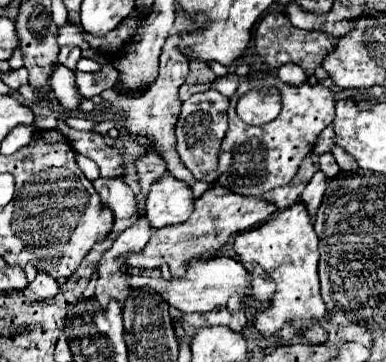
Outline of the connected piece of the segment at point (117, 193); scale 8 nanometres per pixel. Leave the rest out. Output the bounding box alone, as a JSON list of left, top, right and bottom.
[93,177,137,239]

